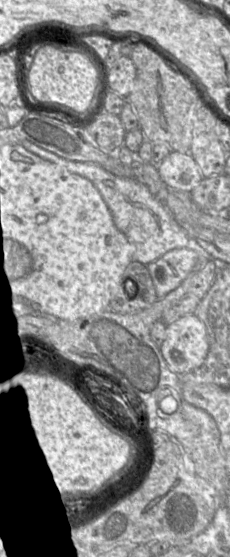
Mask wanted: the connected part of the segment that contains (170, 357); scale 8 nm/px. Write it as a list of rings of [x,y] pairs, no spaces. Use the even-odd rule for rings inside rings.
[[[194,314],[167,325],[160,351],[170,371],[184,375],[200,368],[209,352],[205,324]]]

